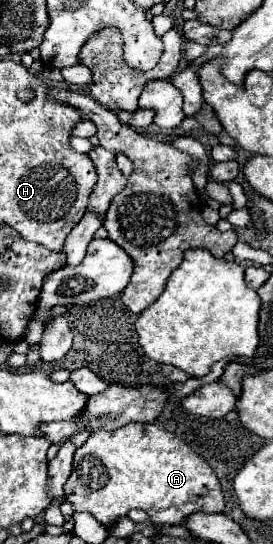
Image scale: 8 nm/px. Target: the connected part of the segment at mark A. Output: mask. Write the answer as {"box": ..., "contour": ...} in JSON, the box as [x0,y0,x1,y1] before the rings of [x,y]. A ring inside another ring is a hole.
{"box":[64,423,224,525],"contour":[[[128,423],[116,431],[96,429],[74,455],[72,475],[64,485],[64,495],[66,501],[72,503],[74,511],[92,513],[102,525],[114,523],[130,509],[146,511],[152,523],[158,525],[180,525],[194,511],[222,513],[224,509],[224,495],[210,465],[180,437],[156,423]]]}

